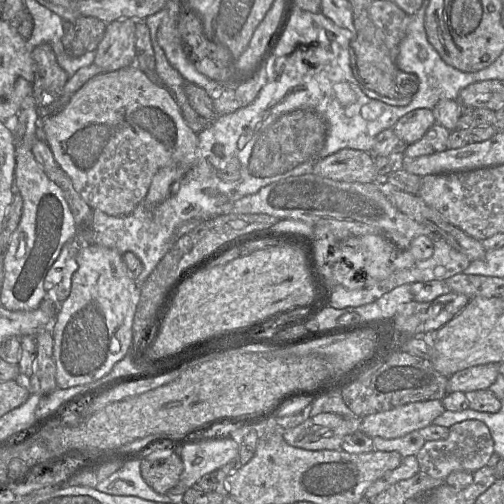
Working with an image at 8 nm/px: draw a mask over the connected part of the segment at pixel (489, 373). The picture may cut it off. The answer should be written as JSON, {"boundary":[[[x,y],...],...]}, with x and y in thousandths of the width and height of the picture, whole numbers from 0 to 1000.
{"boundary":[[[966,720],[901,740],[889,750],[885,780],[927,780],[940,774],[968,772],[992,740],[990,724],[984,720]]]}

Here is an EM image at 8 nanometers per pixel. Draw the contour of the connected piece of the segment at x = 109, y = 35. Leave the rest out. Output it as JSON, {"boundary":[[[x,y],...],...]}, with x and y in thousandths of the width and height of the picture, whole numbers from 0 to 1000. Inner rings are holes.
{"boundary":[[[236,36],[214,46],[190,97],[187,127],[204,143],[222,143],[268,127],[270,42]]]}

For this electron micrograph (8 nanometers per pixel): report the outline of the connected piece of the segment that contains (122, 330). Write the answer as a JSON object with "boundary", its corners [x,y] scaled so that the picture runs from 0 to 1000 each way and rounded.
{"boundary":[[[192,484],[159,486],[153,504],[155,534],[143,548],[139,583],[117,603],[99,649],[115,770],[133,772],[200,752],[262,692],[262,645],[280,565],[262,552],[242,506],[226,494]]]}

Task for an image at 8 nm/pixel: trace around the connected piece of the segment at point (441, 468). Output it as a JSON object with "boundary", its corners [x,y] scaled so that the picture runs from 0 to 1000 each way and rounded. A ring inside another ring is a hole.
{"boundary":[[[923,833],[897,843],[885,871],[845,875],[825,909],[835,937],[883,952],[901,935],[940,938],[966,923],[978,899],[980,875],[966,843],[952,833]]]}

